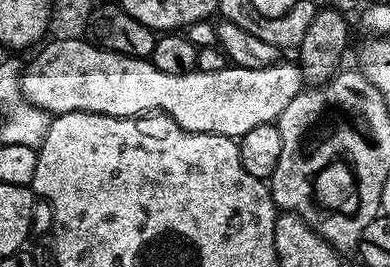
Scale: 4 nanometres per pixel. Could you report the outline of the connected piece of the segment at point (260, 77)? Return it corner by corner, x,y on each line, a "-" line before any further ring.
67,37
64,41
48,40
38,50
40,53
32,59
28,69
26,66
21,77
23,98
30,105
41,107
52,115
96,113
114,117
138,117
158,111
171,117
190,133
212,133
238,139
245,135
245,131
253,131
253,127
278,122
281,111
285,111
285,107
289,107
289,103
293,103
295,96
305,87
303,72
299,70
298,64
291,62
290,65
287,59
280,59
276,65
269,67
246,69
231,65
221,71
196,69
194,73
185,75
168,75
165,71
157,71
150,59
117,55
113,51
98,49
90,40
82,40
78,41
75,37

